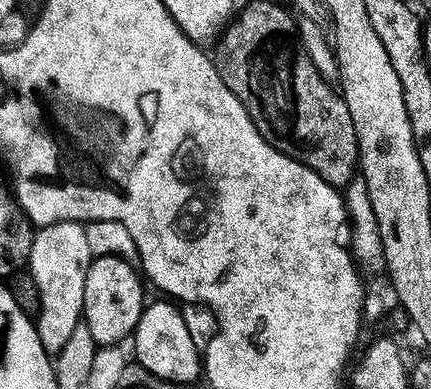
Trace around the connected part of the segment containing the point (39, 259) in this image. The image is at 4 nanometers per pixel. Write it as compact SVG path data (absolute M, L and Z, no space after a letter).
M79 221L56 223L35 233L28 272L31 272L40 296L40 318L37 319L36 327L46 352L51 356L64 350L76 326L83 321L84 289L88 270L95 259L90 250L86 226Z

